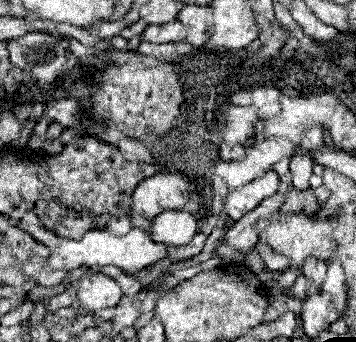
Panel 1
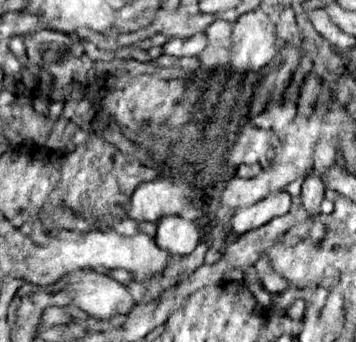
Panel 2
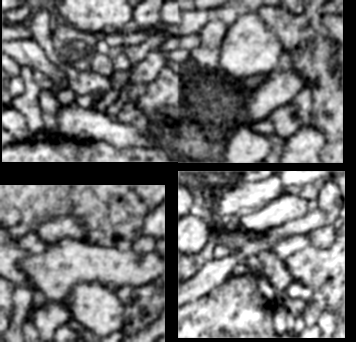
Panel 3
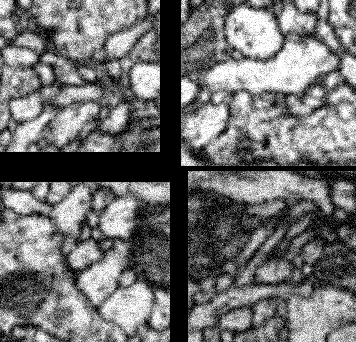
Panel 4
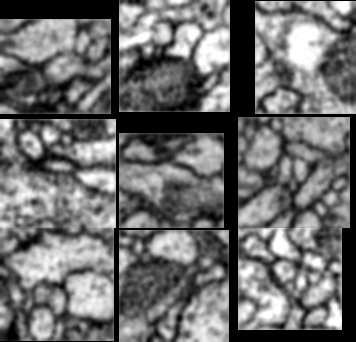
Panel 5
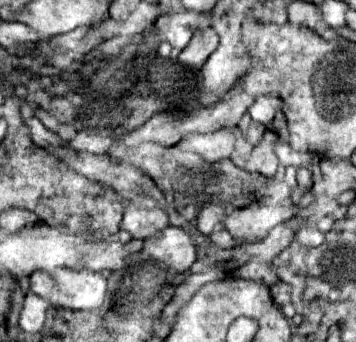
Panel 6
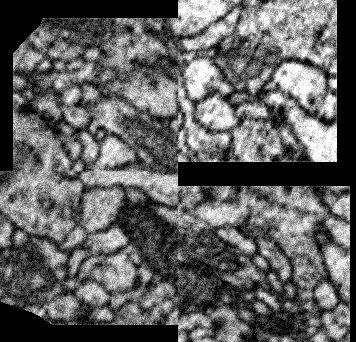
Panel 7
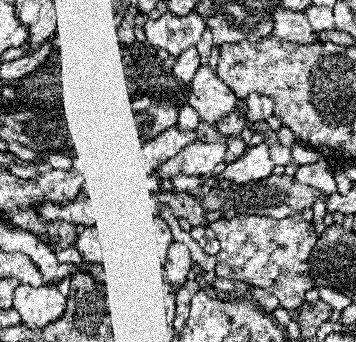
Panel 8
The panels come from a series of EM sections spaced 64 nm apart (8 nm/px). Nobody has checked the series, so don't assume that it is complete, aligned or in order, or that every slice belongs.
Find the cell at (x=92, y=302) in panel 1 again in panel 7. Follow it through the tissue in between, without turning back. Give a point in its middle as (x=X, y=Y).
(x=306, y=84)

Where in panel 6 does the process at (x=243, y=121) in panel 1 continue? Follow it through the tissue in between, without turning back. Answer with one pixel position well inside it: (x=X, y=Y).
(x=219, y=146)

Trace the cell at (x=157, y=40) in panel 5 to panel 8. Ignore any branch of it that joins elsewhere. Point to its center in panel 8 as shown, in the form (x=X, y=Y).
(x=173, y=33)

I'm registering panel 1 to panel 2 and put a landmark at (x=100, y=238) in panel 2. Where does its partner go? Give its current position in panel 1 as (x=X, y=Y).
(x=97, y=236)

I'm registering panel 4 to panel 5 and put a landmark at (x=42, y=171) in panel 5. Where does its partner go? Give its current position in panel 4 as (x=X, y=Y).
(x=315, y=160)

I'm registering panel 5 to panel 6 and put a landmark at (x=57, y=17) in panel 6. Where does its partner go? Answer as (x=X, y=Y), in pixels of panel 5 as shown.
(x=38, y=45)

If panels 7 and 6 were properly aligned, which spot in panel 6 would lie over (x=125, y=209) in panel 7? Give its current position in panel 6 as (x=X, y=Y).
(x=193, y=89)

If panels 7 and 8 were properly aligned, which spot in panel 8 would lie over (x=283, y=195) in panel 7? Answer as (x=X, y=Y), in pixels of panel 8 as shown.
(x=35, y=218)

